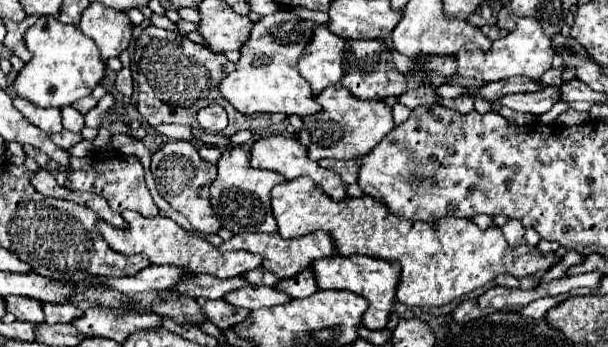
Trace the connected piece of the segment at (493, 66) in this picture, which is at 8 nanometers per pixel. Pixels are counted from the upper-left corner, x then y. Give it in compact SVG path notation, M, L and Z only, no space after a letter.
M517 17L517 29L507 33L503 39L497 39L491 47L491 51L481 53L481 49L473 43L461 47L457 53L457 75L461 77L473 77L479 81L501 81L509 77L529 77L539 79L547 69L551 69L553 51L551 51L551 39L543 33L537 19L529 17Z

